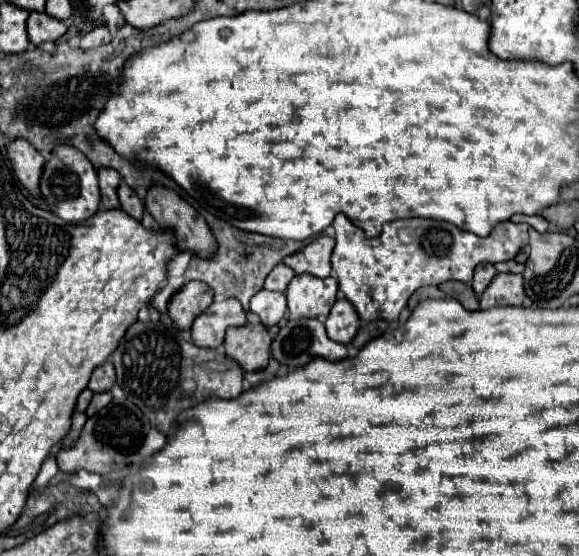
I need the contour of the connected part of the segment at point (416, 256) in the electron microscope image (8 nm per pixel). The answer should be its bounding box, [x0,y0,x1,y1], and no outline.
[331,215,529,321]

